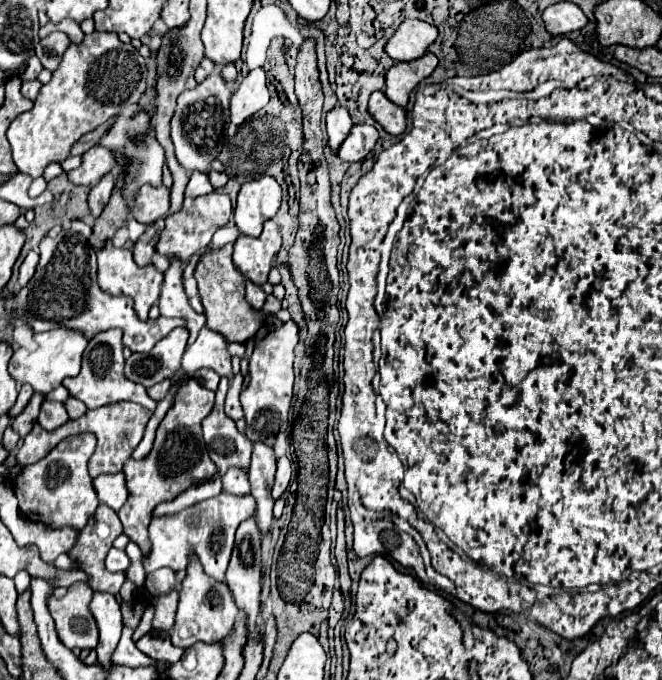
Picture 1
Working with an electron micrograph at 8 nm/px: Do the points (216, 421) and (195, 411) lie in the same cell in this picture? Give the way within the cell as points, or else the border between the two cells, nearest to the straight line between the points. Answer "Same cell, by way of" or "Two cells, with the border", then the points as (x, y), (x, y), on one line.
Two cells, with the border (215, 392), (213, 409), (202, 421), (201, 426), (207, 452), (210, 459), (219, 469), (218, 475)

